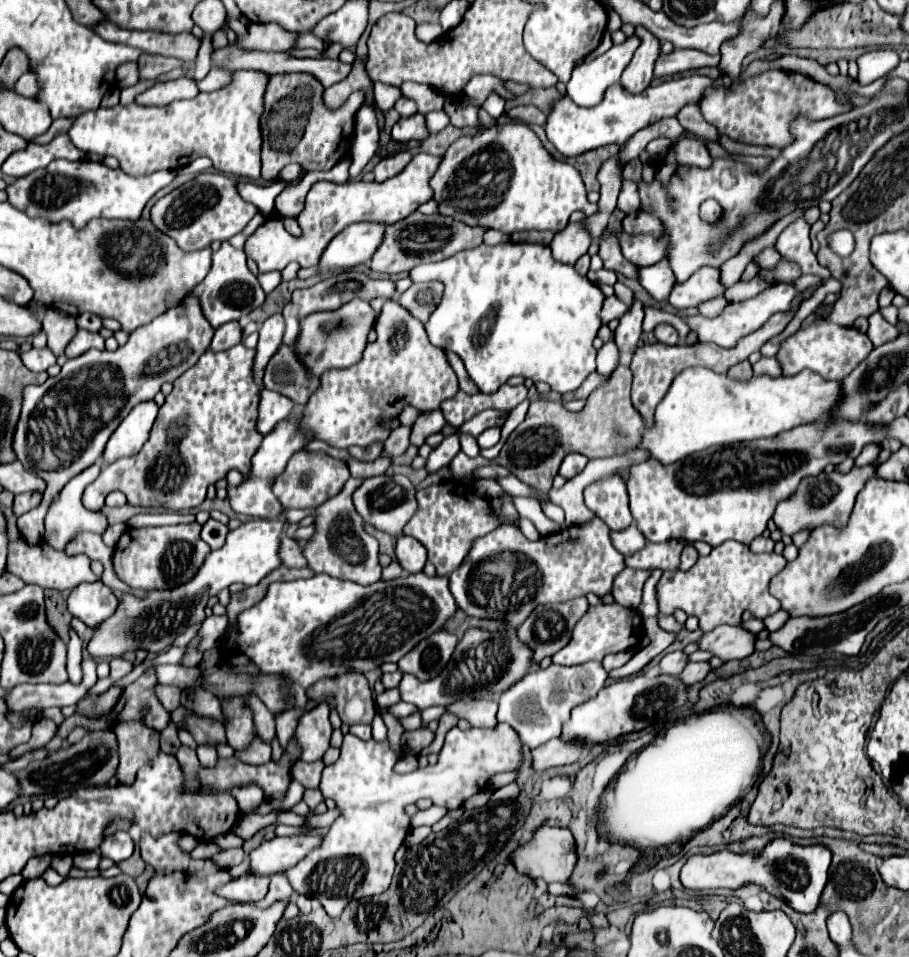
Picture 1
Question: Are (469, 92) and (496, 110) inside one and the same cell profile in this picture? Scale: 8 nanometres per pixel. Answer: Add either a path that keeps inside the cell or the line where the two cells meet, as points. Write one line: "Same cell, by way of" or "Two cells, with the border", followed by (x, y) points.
Two cells, with the border (481, 107), (483, 105), (483, 102), (487, 99), (487, 96), (489, 96), (491, 92), (497, 92), (497, 94), (500, 94), (506, 101)

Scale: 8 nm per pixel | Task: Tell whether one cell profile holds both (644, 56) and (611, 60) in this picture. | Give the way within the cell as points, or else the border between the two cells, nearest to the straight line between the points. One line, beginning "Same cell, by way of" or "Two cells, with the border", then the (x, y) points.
Two cells, with the border (619, 83), (626, 65), (629, 64), (635, 50), (640, 46), (641, 37), (635, 35)

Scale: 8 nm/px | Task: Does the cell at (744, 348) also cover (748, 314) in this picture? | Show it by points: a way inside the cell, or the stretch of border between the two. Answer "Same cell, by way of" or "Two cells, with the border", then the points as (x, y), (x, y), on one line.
Two cells, with the border (698, 342), (712, 342), (722, 347), (731, 347), (743, 336), (756, 332), (773, 314), (789, 311), (792, 308), (792, 303), (796, 301)

